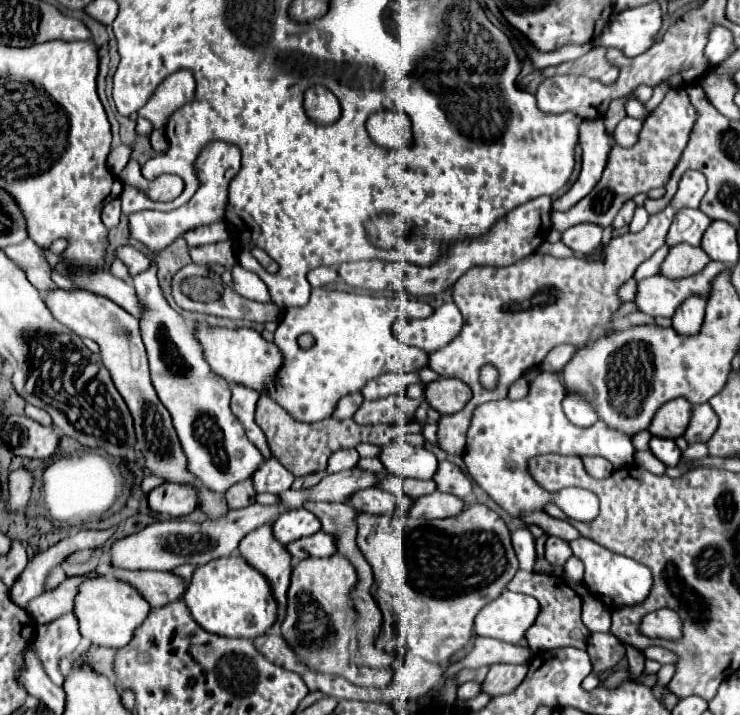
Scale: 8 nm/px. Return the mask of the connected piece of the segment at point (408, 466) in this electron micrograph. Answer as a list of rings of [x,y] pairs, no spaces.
[[[392,442],[380,452],[380,460],[390,474],[402,478],[430,480],[438,468],[436,456],[426,448],[416,448],[408,442]]]

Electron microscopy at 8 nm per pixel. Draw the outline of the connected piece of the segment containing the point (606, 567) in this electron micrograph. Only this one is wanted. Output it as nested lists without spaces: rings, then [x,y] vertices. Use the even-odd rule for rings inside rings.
[[[588,538],[572,540],[570,548],[572,548],[574,556],[578,556],[584,562],[584,586],[590,590],[590,594],[594,594],[608,608],[612,608],[612,606],[618,608],[618,606],[624,606],[624,604],[638,604],[650,594],[650,590],[652,590],[652,572],[648,568],[644,568],[642,564],[636,564],[630,558],[618,556],[618,554],[610,552],[608,548],[596,544]]]

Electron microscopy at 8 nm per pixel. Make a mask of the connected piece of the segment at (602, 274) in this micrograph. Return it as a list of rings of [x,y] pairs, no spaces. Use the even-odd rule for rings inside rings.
[[[686,172],[680,180],[678,192],[672,198],[672,202],[656,216],[650,216],[650,222],[646,224],[646,228],[638,234],[624,234],[618,238],[612,238],[610,246],[606,248],[606,262],[590,262],[590,260],[582,260],[582,258],[554,258],[548,254],[532,254],[524,260],[518,260],[512,266],[506,268],[472,268],[468,270],[456,284],[454,284],[454,302],[458,306],[458,310],[464,316],[464,328],[460,332],[458,338],[454,338],[448,348],[440,348],[436,352],[430,354],[430,368],[446,378],[458,378],[462,382],[466,382],[472,390],[472,402],[470,406],[464,406],[460,412],[452,414],[452,416],[442,416],[438,422],[438,446],[442,450],[446,450],[448,454],[462,454],[464,446],[466,446],[466,432],[470,428],[470,420],[472,420],[472,412],[476,410],[476,406],[490,402],[490,400],[502,400],[508,394],[508,386],[518,380],[526,370],[538,366],[544,356],[560,344],[572,344],[574,348],[582,348],[584,344],[590,342],[590,334],[596,328],[602,328],[606,334],[612,332],[614,328],[610,326],[614,314],[620,308],[620,298],[618,298],[618,290],[624,282],[628,282],[636,268],[648,260],[660,246],[664,246],[666,242],[666,234],[668,228],[674,220],[674,214],[680,208],[686,206],[700,206],[700,200],[704,198],[706,192],[706,178],[700,172]],[[482,366],[494,366],[498,370],[498,386],[494,390],[488,390],[480,384],[480,368]]]

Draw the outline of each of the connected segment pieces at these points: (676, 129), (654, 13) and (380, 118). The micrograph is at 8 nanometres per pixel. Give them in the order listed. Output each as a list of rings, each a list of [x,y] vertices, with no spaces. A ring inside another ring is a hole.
[[[672,88],[666,94],[666,98],[656,106],[656,110],[650,116],[646,116],[636,146],[630,150],[620,146],[612,148],[608,166],[602,174],[602,180],[594,186],[594,190],[570,210],[552,212],[552,228],[564,232],[570,226],[576,226],[582,222],[592,222],[602,228],[608,228],[626,200],[632,200],[640,192],[650,192],[652,188],[666,186],[668,176],[672,176],[672,168],[676,168],[682,156],[682,150],[686,148],[694,122],[696,122],[696,108],[692,106],[688,94],[684,90]]]
[[[658,2],[622,10],[612,16],[608,28],[600,36],[602,46],[618,48],[626,56],[638,56],[654,44],[654,36],[662,26]]]
[[[380,110],[366,120],[370,138],[384,148],[400,148],[412,142],[410,116],[400,110]]]

